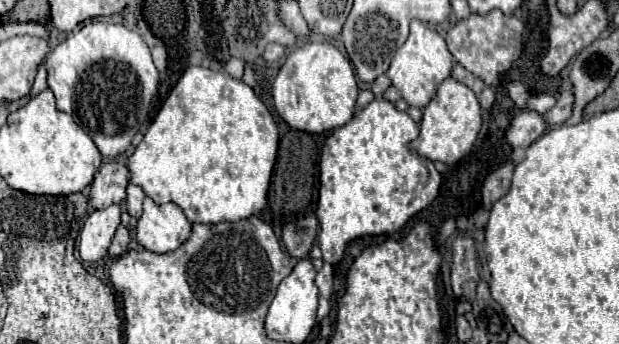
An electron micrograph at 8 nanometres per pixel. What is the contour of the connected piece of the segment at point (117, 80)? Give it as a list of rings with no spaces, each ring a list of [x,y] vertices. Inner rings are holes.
[[[88,22],[46,56],[46,70],[48,88],[56,96],[56,108],[74,118],[74,122],[94,140],[104,158],[116,158],[124,154],[140,130],[140,124],[146,120],[150,100],[158,90],[158,70],[152,62],[146,42],[122,24]]]

